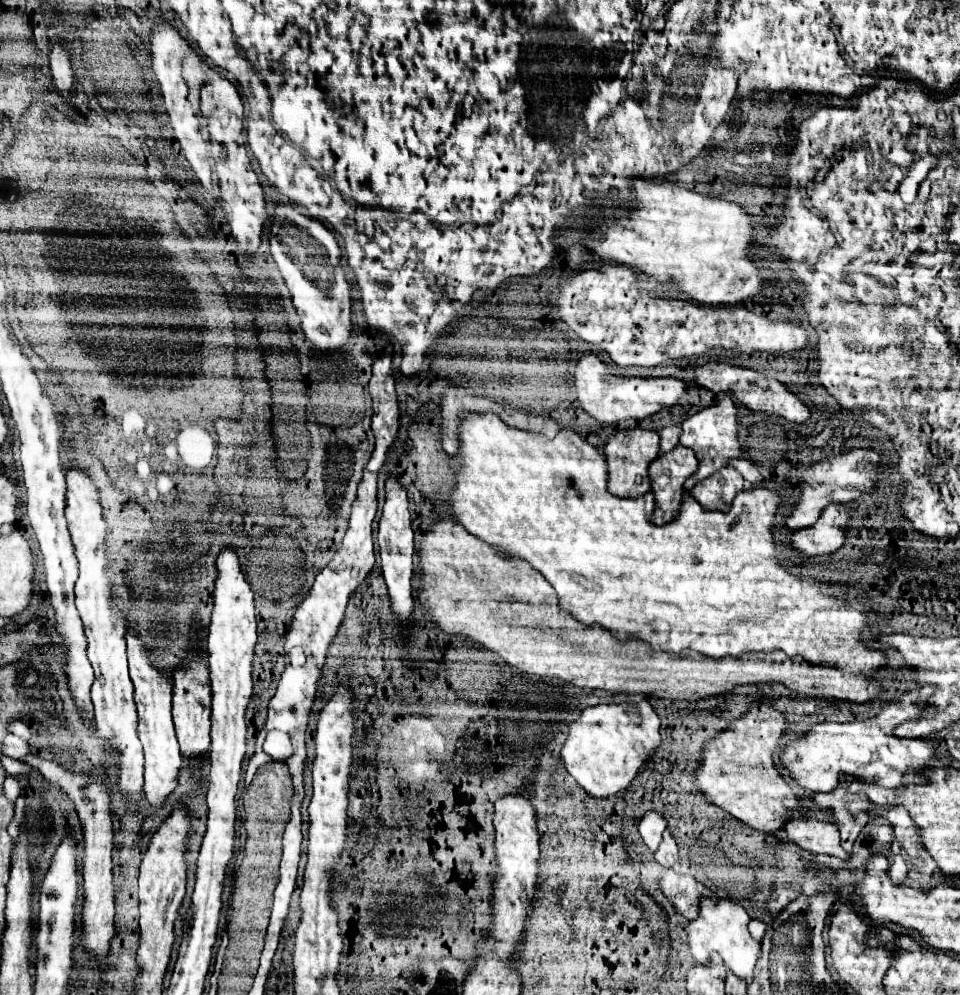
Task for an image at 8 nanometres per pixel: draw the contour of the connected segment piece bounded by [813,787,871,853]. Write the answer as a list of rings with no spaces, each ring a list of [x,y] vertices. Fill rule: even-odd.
[[[837,787],[831,793],[813,793],[813,801],[819,805],[821,811],[829,813],[829,823],[849,823],[837,825],[841,833],[841,847],[851,853],[855,839],[859,837],[861,829],[869,823],[871,801],[865,793],[849,793],[845,787]]]

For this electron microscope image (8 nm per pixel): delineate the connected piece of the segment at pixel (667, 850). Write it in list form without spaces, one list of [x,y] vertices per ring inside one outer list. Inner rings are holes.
[[[669,831],[663,833],[663,841],[655,853],[655,861],[663,867],[671,867],[671,869],[679,867],[679,847],[675,839],[669,835]]]

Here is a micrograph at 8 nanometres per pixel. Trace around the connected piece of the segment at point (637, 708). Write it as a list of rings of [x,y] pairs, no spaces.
[[[647,699],[638,703],[622,702],[588,707],[577,721],[575,721],[575,731],[573,731],[573,723],[570,724],[568,737],[561,749],[561,761],[565,769],[575,777],[575,781],[591,797],[609,797],[625,791],[635,779],[639,767],[661,745],[659,717]]]

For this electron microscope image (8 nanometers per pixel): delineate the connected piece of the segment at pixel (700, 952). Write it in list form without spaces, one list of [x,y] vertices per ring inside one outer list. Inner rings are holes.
[[[703,897],[699,901],[699,915],[697,919],[693,919],[689,925],[687,925],[687,945],[689,945],[689,951],[693,955],[693,959],[697,963],[709,963],[709,957],[711,953],[721,953],[725,965],[739,977],[743,979],[751,979],[753,977],[753,969],[755,969],[755,963],[759,959],[759,953],[761,953],[761,945],[759,941],[755,941],[747,929],[747,923],[749,923],[749,915],[747,911],[735,903],[735,901],[729,901],[729,899],[719,899],[719,901],[711,901],[707,897]]]

